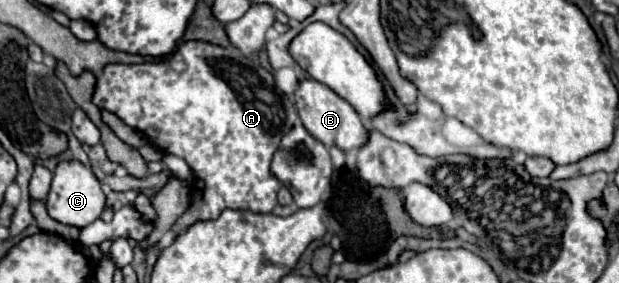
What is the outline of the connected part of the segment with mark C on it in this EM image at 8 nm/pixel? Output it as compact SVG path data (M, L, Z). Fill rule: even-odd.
M70 160L70 162L58 164L58 168L54 172L50 194L46 198L46 206L48 206L48 214L54 220L68 224L68 226L84 228L84 226L92 224L96 218L100 218L100 214L106 208L106 196L100 188L98 178L92 174L92 170L78 160Z

